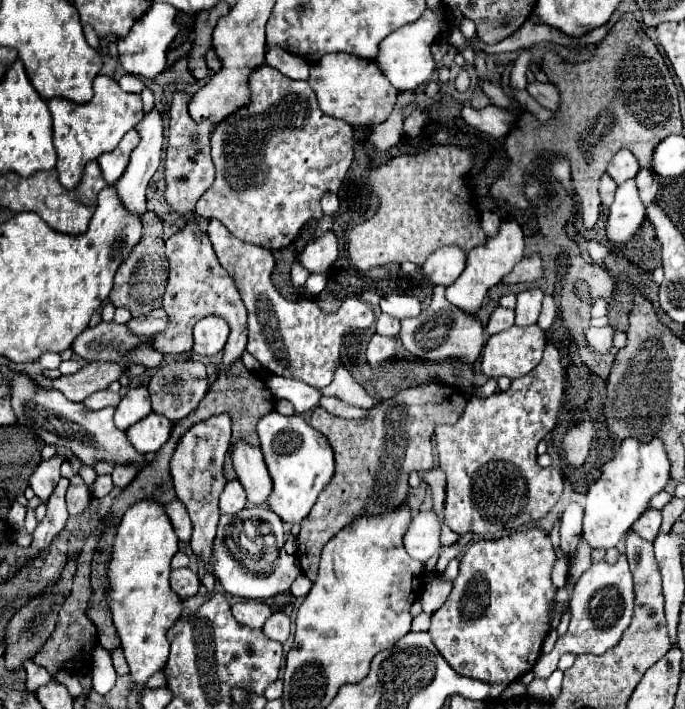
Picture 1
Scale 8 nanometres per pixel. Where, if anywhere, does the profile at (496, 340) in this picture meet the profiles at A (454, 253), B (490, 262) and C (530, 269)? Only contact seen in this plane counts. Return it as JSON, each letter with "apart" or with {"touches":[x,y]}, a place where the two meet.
{"A":"apart","B":"apart","C":"apart"}

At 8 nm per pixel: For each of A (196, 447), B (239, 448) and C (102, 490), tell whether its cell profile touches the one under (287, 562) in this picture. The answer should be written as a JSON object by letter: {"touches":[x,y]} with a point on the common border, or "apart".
{"A":{"touches":[213,543]},"B":{"touches":[257,505]},"C":"apart"}

